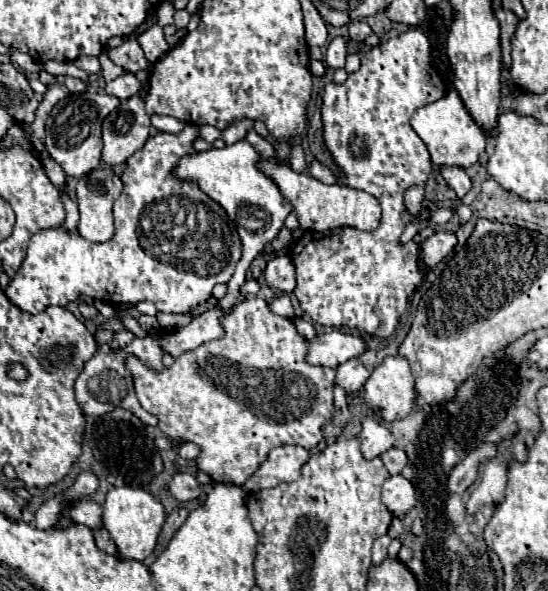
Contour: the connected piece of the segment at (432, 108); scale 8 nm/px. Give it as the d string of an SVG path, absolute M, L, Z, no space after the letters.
M449 90L441 100L427 104L419 108L413 116L413 130L419 134L421 140L425 140L425 146L431 154L431 162L435 168L441 166L457 166L457 168L469 168L477 162L479 154L485 152L487 136L485 132L473 122L469 112L465 110L461 98L455 90Z

